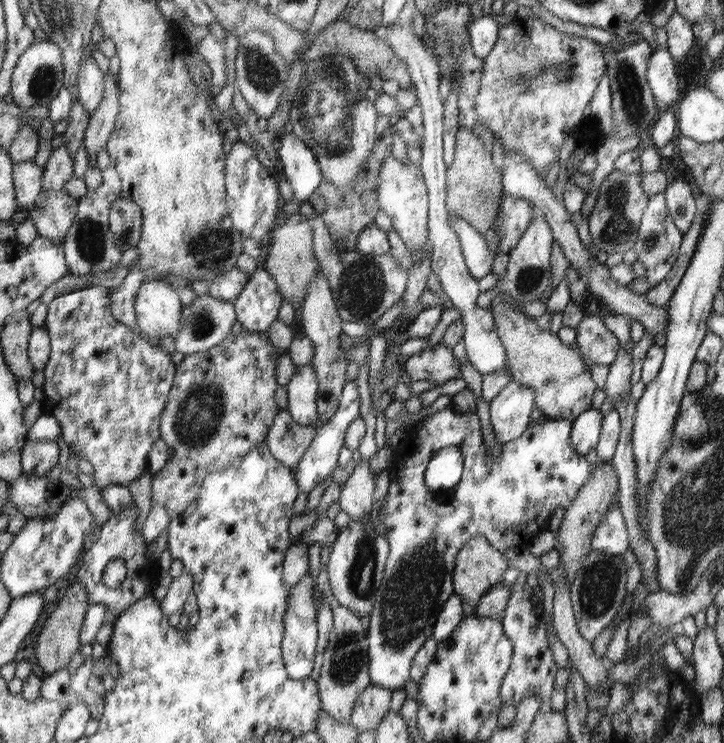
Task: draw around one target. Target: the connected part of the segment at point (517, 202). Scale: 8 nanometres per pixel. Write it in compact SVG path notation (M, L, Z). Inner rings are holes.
M503 192L500 203L500 214L494 231L500 237L500 251L509 253L518 245L522 235L530 228L530 222L534 218L529 201Z

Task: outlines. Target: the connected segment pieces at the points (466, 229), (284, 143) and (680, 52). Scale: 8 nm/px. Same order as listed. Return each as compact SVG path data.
M449 216L449 224L452 231L458 235L458 241L462 246L466 267L470 275L480 281L492 273L496 255L487 250L486 240L480 235L480 232L458 216Z
M293 132L282 134L275 151L282 162L282 172L293 188L294 199L306 201L323 180L314 153Z
M675 10L665 26L668 35L667 49L675 62L682 62L694 46L693 24L689 23Z

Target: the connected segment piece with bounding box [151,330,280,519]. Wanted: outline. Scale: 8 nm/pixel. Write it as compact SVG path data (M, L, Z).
M242 330L238 335L230 333L220 344L214 346L213 348L200 351L198 353L190 354L182 360L181 364L176 370L176 376L172 383L172 388L170 389L170 398L168 398L166 403L166 408L162 411L162 416L160 416L160 434L161 439L167 442L170 447L170 458L164 465L162 470L152 476L152 504L151 506L164 505L166 509L166 514L170 516L171 519L176 518L179 514L183 514L189 508L194 500L198 498L198 492L200 492L203 482L211 472L216 472L217 470L223 470L227 466L231 466L239 460L239 458L244 459L247 454L255 446L259 446L263 440L266 438L266 434L273 424L273 420L276 418L276 414L280 413L280 407L276 406L276 377L278 374L278 368L276 367L276 361L278 361L278 354L276 354L277 348L272 344L269 339L269 334L267 331L264 332L248 332L247 330Z

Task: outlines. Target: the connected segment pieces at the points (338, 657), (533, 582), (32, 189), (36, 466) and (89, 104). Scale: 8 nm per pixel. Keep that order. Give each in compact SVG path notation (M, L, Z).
M336 600L330 602L330 608L334 612L334 624L323 655L317 682L318 693L322 709L326 711L326 714L338 720L338 723L342 725L349 725L358 694L371 685L368 678L368 640L366 640L366 632L359 616L356 616L349 608L344 608Z
M521 572L510 588L510 598L506 605L504 616L500 618L504 634L510 639L513 646L514 664L510 663L508 672L502 679L500 696L508 705L518 706L528 693L538 693L542 698L542 706L549 709L550 696L554 690L556 680L560 680L560 671L552 657L550 644L546 637L545 619L543 616L542 583L533 573Z
M34 160L14 163L13 184L19 202L18 212L29 212L42 190L43 168Z
M27 440L21 448L21 467L23 474L46 477L58 464L60 448L52 440Z
M91 57L81 62L77 76L78 98L88 116L103 102L105 92L105 74L100 71L96 61Z

